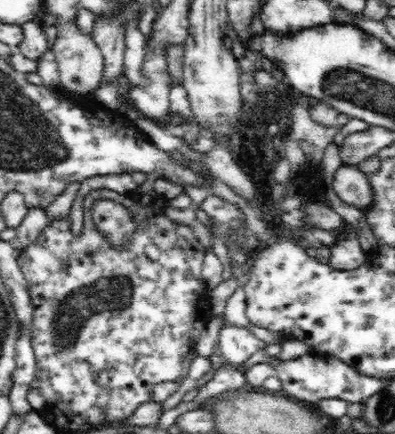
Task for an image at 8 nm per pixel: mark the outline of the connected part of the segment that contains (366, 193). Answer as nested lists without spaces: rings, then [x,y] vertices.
[[[343,164],[335,172],[332,181],[334,192],[339,198],[364,214],[374,200],[368,175],[349,164]]]

